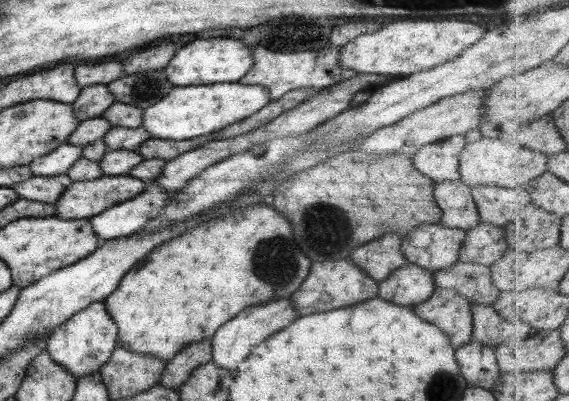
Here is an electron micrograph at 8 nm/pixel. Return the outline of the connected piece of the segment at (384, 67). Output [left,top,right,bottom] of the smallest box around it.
[338,20,485,77]

